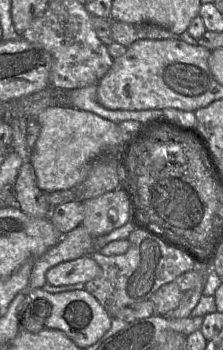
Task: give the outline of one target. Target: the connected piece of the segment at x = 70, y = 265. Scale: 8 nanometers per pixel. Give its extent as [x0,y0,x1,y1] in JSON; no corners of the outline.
[46,255,100,286]

